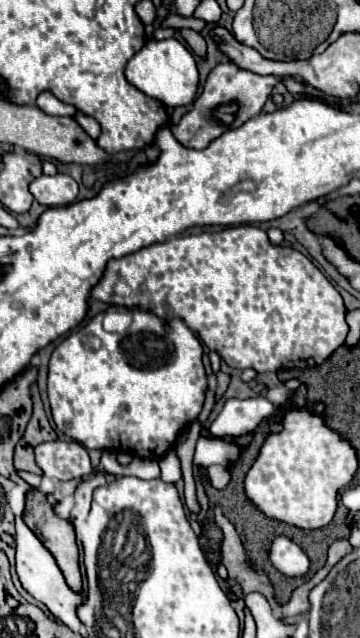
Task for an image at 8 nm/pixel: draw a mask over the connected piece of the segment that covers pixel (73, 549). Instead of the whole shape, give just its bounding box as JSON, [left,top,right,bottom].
[24,489,82,593]

